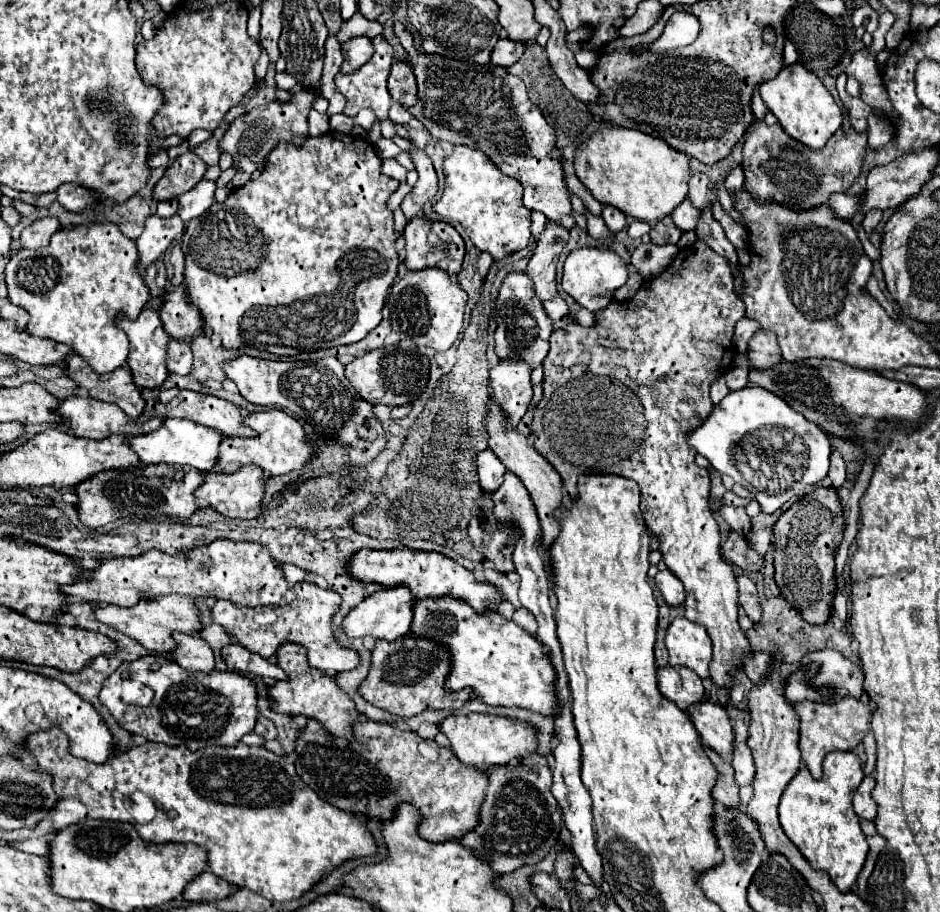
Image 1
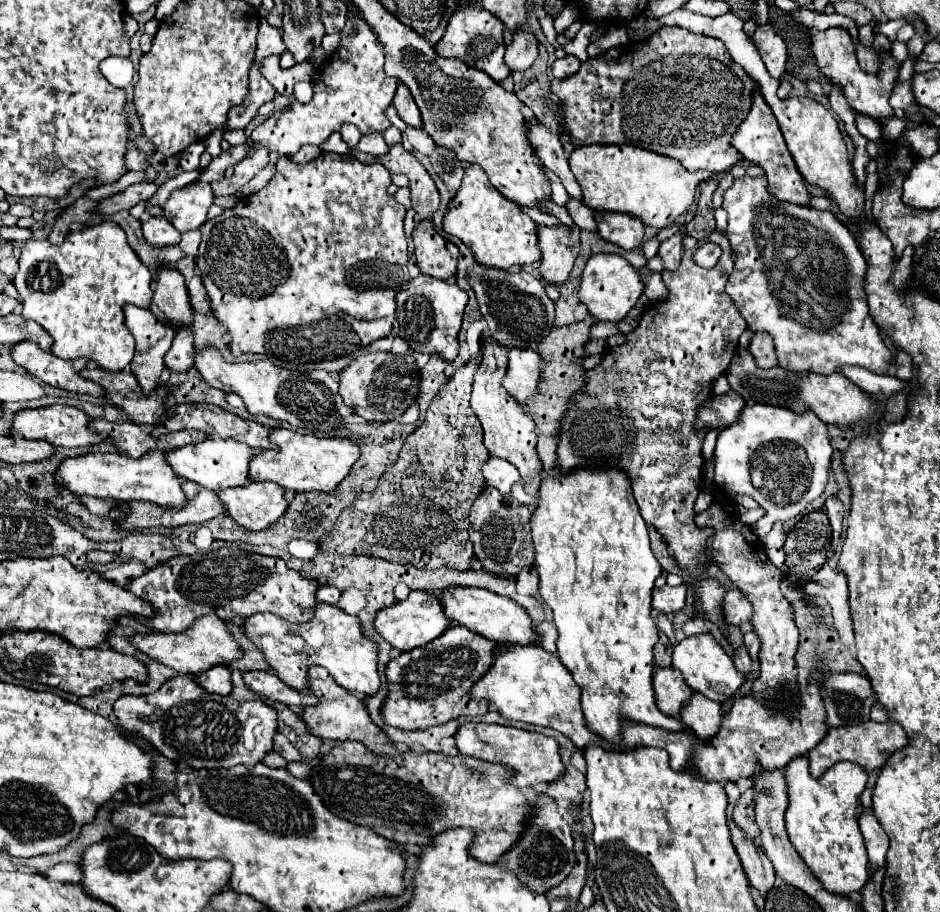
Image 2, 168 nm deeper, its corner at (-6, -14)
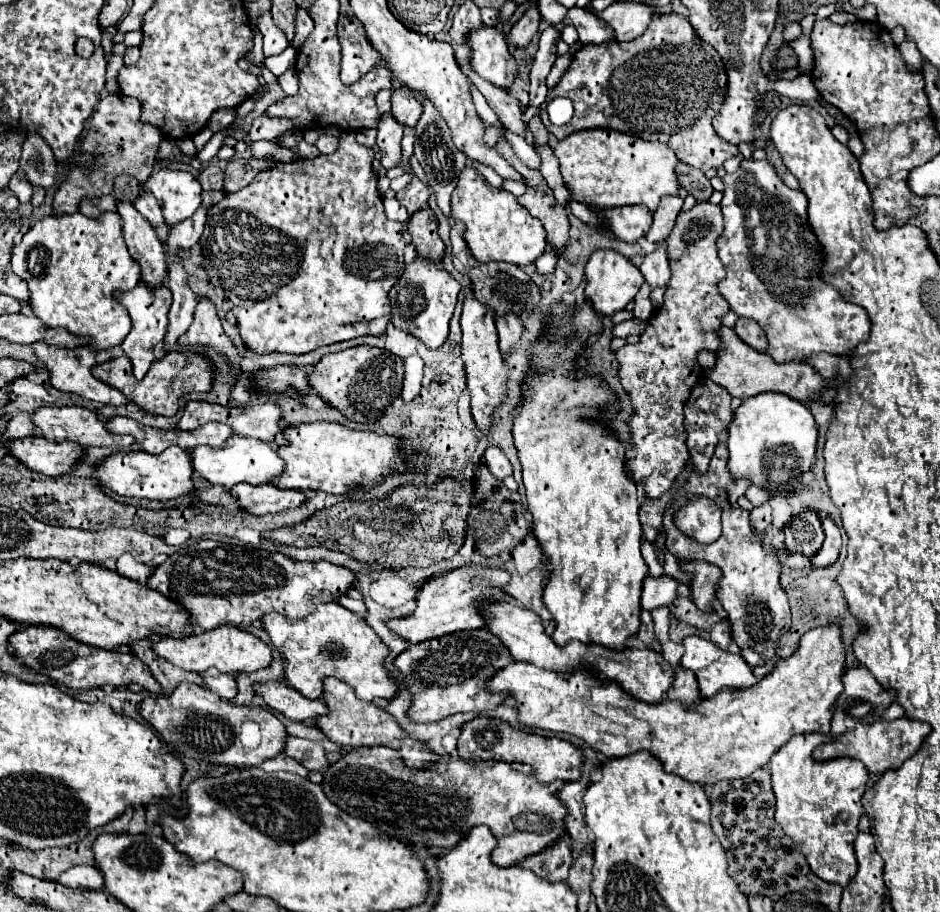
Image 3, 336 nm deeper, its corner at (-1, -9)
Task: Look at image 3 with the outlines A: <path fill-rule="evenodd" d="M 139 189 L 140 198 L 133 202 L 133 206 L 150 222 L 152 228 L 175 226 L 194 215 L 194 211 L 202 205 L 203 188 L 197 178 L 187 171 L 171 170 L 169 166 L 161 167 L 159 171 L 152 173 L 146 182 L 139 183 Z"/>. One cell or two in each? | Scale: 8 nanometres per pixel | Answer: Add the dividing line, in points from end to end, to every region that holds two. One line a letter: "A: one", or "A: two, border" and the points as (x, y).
A: two, border (141, 193), (143, 191), (148, 192), (157, 201), (167, 224)

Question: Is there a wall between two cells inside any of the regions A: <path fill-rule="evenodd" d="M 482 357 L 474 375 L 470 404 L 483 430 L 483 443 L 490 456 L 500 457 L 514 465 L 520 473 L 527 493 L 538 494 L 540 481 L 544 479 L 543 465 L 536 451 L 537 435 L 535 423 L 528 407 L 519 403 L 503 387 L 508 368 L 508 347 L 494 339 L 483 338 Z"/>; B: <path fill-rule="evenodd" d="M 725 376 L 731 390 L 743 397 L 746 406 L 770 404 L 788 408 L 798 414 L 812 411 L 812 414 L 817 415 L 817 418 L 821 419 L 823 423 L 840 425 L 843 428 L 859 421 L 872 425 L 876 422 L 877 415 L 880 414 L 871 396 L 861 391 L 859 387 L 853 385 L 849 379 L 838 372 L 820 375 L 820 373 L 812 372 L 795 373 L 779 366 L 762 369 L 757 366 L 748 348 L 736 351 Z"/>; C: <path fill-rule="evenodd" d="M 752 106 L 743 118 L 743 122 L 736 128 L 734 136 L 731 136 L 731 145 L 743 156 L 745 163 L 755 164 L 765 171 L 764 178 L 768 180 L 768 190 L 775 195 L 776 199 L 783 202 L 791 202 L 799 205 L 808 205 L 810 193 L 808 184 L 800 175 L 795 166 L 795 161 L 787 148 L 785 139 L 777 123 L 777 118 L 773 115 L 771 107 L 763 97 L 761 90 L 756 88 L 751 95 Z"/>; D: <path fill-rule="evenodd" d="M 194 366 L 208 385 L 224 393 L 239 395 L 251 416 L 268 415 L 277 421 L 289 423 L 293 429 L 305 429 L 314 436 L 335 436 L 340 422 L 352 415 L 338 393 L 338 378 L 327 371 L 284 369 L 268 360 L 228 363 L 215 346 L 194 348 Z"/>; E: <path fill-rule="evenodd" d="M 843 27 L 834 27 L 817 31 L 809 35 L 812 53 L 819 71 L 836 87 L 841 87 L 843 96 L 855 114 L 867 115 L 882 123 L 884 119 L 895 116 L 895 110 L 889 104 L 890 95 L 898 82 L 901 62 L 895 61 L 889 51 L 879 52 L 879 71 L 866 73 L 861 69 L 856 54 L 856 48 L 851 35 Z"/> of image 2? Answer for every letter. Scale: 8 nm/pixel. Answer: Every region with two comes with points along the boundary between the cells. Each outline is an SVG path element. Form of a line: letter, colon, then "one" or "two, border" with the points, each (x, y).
A: one
B: one
C: one
D: one
E: one

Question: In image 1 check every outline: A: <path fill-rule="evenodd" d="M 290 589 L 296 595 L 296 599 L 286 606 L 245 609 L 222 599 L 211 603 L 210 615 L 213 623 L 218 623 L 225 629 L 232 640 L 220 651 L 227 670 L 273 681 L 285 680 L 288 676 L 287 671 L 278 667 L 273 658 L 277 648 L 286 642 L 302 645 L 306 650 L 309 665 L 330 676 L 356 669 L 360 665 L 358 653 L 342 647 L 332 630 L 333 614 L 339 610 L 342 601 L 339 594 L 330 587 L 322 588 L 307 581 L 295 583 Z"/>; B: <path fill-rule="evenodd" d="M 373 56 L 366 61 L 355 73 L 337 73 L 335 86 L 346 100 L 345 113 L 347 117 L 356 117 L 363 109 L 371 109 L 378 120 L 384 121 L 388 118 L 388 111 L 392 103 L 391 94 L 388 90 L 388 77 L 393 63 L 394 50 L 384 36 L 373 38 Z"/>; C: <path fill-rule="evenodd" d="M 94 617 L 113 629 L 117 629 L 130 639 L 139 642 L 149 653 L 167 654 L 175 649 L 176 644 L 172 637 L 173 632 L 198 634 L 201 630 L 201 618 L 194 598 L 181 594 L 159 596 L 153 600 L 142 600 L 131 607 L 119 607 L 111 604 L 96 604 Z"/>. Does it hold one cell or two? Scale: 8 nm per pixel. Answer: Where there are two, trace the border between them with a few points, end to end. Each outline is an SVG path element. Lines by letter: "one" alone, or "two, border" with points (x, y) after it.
A: two, border (232, 642), (235, 641), (248, 650), (256, 652), (272, 661)
B: one
C: one

